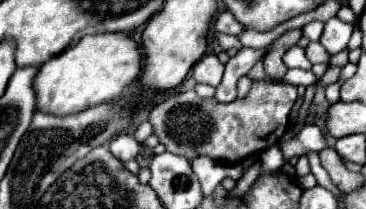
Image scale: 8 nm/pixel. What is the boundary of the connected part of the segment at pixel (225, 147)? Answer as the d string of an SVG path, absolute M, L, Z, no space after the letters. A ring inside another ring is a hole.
M254 81L244 99L232 103L220 103L214 97L202 99L196 91L178 93L162 103L158 103L148 121L154 127L166 151L186 157L192 161L198 155L206 155L216 163L240 163L246 157L260 153L272 145L278 145L288 129L288 115L296 103L296 87L280 81ZM216 103L216 105L210 105Z

